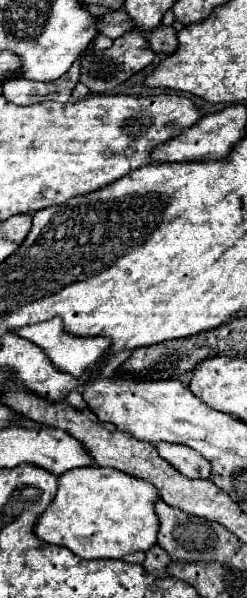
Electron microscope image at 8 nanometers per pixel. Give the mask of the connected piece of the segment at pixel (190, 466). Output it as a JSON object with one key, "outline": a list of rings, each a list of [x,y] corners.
{"outline":[[[157,443],[155,445],[159,457],[171,463],[179,473],[191,479],[207,479],[211,473],[211,465],[207,465],[205,457],[199,457],[191,447],[175,445],[175,443]]]}

